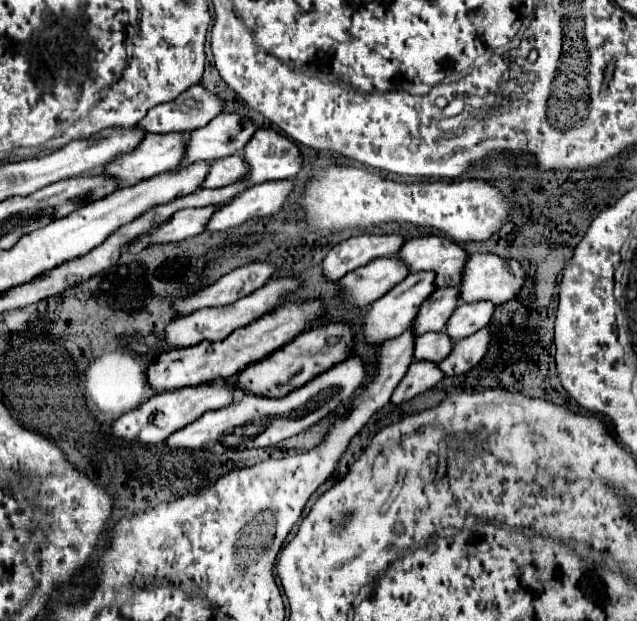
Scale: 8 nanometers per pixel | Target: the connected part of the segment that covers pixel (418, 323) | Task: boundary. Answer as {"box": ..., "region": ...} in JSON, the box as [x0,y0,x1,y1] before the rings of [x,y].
{"box":[411,287,459,335],"region":[[[445,287],[445,289],[435,289],[425,303],[421,303],[417,317],[413,319],[411,331],[413,335],[423,335],[427,331],[443,331],[447,319],[455,311],[459,301],[459,289],[457,287]]]}

